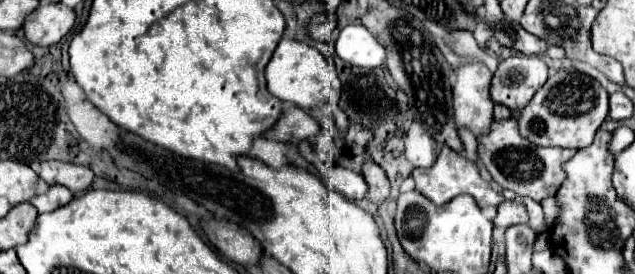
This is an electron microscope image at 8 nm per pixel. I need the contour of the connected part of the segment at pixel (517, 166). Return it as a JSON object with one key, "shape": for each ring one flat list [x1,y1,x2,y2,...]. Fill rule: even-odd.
{"shape":[[513,118,497,120,487,134,477,138,479,162,487,168,491,178,503,190,513,190,521,196,531,196,533,200,543,200,561,188,561,182,565,180,565,172,561,170,561,164,573,158,575,152,577,150,569,150,569,148,533,146,527,138,521,138,519,126]]}

